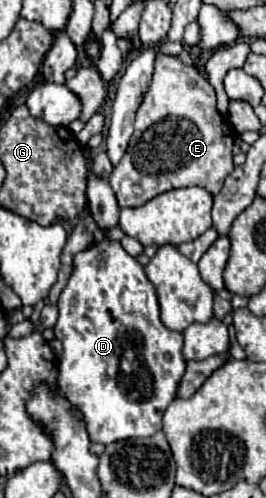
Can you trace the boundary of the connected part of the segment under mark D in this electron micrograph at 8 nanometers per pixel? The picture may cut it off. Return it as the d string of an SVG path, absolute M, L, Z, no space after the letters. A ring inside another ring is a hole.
M103 239L101 243L93 243L91 247L87 247L85 251L79 251L75 257L73 257L73 271L71 271L71 277L59 297L59 303L57 303L57 309L59 309L59 319L53 327L57 339L63 343L63 355L59 359L59 389L65 393L65 397L69 399L69 403L83 415L83 421L89 429L89 437L91 441L95 443L103 443L103 445L109 445L113 441L119 441L119 439L131 439L131 437L151 437L155 431L161 429L161 417L163 417L163 411L167 409L167 405L175 399L175 391L177 391L177 383L181 379L181 375L185 373L185 359L181 357L181 347L183 347L183 335L181 333L175 333L175 331L169 331L161 319L159 319L159 303L157 303L157 295L155 295L155 289L151 285L151 281L147 279L143 267L139 265L139 261L135 257L131 257L119 241L111 241L111 239ZM129 289L129 291L143 291L147 295L147 315L143 313L125 313L123 305L121 305L121 295L123 291Z

